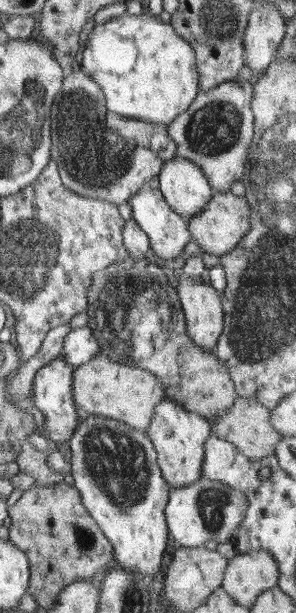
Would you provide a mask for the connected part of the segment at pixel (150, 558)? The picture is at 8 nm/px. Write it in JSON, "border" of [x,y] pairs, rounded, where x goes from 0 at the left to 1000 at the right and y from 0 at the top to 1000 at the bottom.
{"border":[[[301,677],[230,724],[243,777],[304,838],[382,887],[389,914],[493,951],[534,936],[568,887],[561,830],[581,808],[500,708],[378,682]]]}

